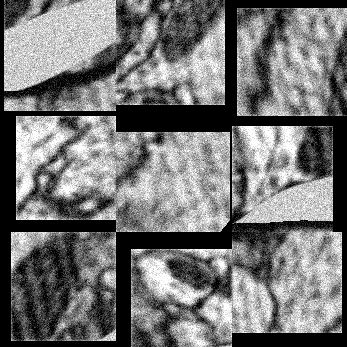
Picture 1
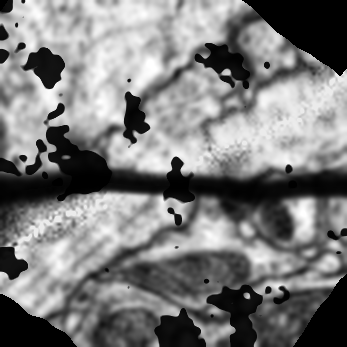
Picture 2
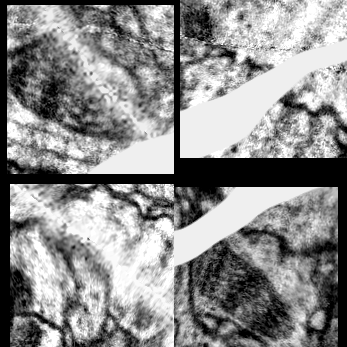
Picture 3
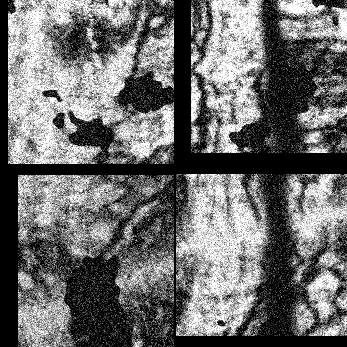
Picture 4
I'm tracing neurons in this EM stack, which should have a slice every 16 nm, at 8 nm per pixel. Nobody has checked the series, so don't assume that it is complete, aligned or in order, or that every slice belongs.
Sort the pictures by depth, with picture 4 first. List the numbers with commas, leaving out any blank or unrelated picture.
4, 1, 2, 3

